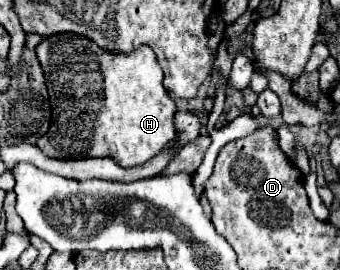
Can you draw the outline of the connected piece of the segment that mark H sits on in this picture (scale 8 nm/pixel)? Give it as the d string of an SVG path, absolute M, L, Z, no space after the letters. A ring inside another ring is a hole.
M52 34L42 38L42 42L36 46L36 54L46 76L46 86L52 104L50 130L44 138L38 140L38 148L46 156L64 160L106 156L122 168L132 168L154 158L160 148L176 136L176 128L172 124L176 106L168 96L166 88L162 86L162 70L156 62L152 48L142 44L130 54L122 54L100 48L96 42L80 34Z

